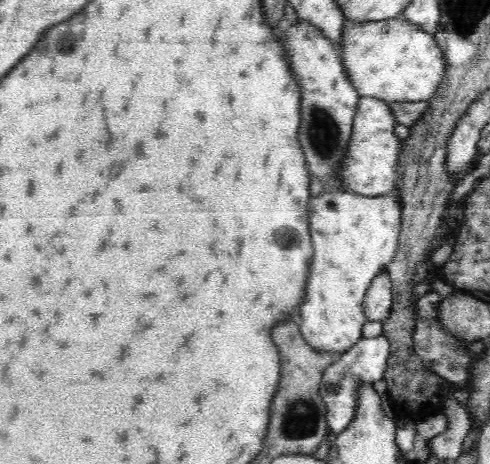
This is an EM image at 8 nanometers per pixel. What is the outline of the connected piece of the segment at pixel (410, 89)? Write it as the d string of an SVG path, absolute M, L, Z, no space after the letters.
M400 17L363 23L344 22L344 34L342 34L339 50L344 69L361 97L371 96L388 103L428 101L440 88L440 84L444 83L447 76L447 70L444 67L446 59L434 35L424 32L414 23Z

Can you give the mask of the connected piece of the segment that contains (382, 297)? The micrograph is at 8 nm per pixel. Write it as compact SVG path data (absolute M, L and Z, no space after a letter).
M382 270L370 284L364 296L365 317L372 322L382 322L390 316L393 306L393 288L387 270Z

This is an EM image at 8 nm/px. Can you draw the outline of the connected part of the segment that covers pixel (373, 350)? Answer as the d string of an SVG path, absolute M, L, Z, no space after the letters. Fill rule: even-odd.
M383 334L374 338L362 337L350 350L340 355L340 360L331 364L324 371L319 393L326 407L326 421L330 433L340 435L354 421L356 402L358 402L358 384L360 382L374 384L374 382L382 380L384 372L386 372L388 354L389 342Z

